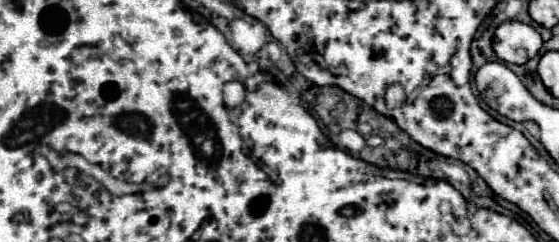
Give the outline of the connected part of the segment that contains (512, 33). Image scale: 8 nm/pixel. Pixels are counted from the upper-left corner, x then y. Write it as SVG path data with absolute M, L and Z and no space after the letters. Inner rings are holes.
M505 21L495 29L493 51L505 63L527 63L541 49L541 35L521 21ZM523 47L523 55L519 49Z

